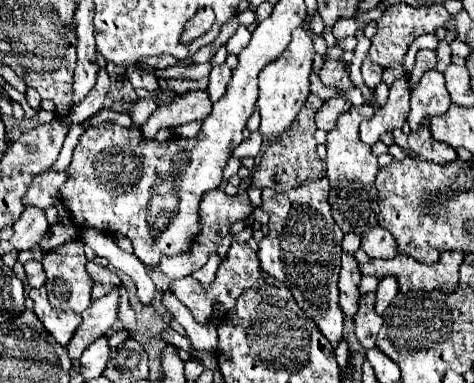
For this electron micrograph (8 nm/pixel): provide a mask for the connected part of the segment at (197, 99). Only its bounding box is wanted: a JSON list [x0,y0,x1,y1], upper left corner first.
[141,90,211,140]

